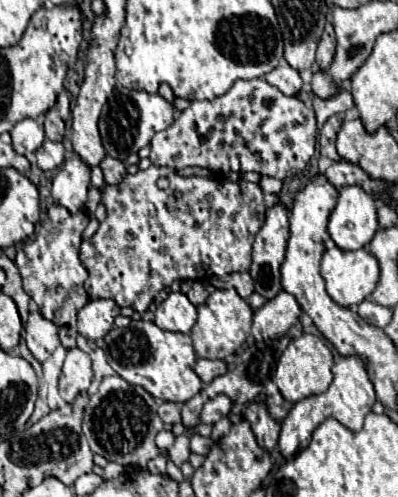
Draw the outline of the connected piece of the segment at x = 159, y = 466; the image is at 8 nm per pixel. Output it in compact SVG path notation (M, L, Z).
M160 454L160 456L156 456L156 458L152 458L148 462L148 470L152 474L164 474L166 472L166 464L168 464L168 458L164 454Z

